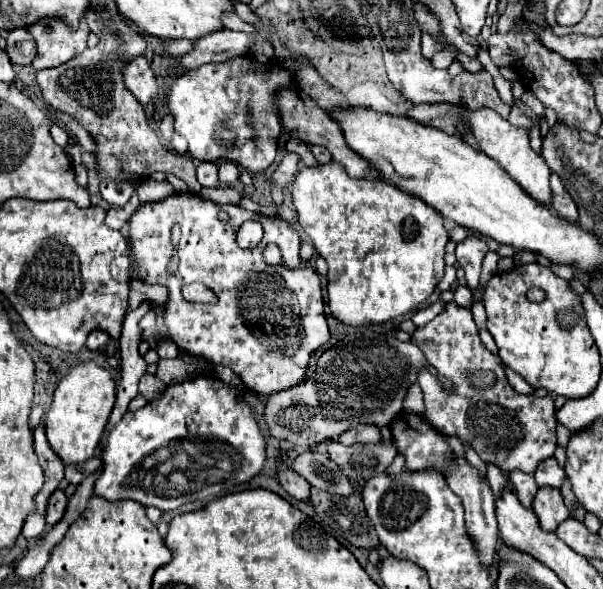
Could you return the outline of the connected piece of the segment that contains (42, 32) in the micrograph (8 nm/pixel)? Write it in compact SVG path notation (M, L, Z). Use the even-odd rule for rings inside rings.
M41 18L29 26L29 32L37 42L33 68L41 70L59 66L61 62L67 62L81 54L87 48L89 26L85 24L85 18L81 20L81 26L77 30L69 28L59 18Z

